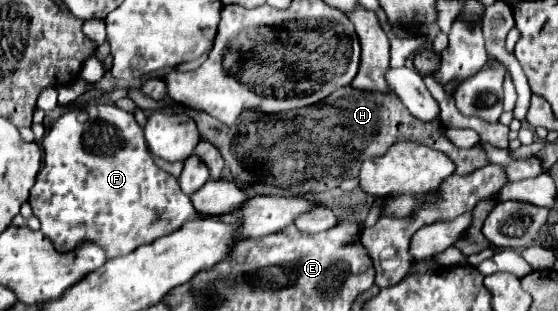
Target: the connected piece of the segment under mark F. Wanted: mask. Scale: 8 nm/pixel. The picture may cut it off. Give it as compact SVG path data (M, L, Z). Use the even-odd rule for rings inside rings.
M98 105L84 113L70 109L50 125L40 145L44 151L44 165L36 175L28 203L42 223L42 233L50 237L56 251L68 253L84 243L96 243L110 259L134 251L144 243L152 243L194 217L194 207L188 195L180 191L178 181L154 165L152 153L144 141L144 131L138 127L132 113L114 105Z

